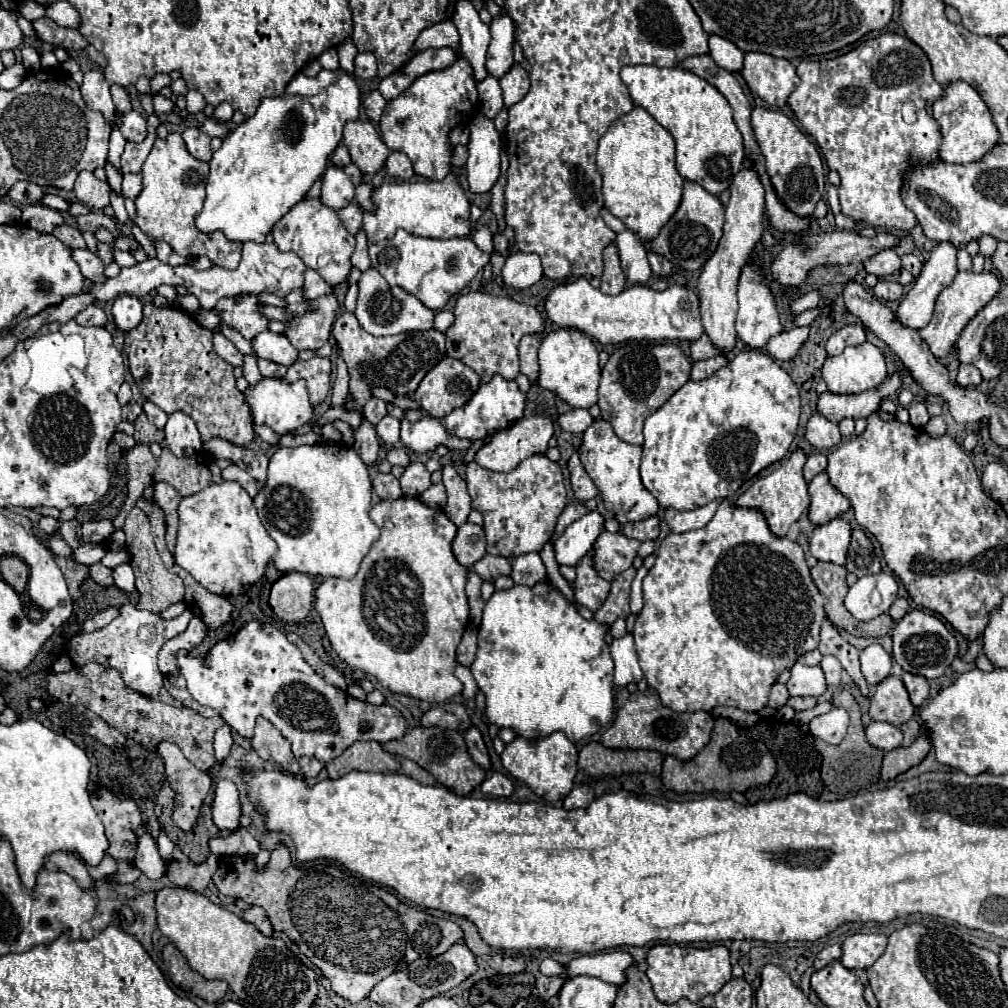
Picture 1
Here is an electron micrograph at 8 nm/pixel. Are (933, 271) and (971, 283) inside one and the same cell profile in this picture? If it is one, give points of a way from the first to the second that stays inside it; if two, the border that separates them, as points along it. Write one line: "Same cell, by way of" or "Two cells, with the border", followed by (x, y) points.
Two cells, with the border (918, 331), (928, 325), (928, 322), (930, 322), (934, 315), (936, 298), (938, 298), (944, 288), (952, 284), (959, 271)

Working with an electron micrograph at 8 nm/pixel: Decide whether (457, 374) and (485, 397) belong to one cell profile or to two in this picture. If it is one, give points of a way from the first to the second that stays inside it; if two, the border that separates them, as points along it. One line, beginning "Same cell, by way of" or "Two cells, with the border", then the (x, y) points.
Two cells, with the border (440, 419), (452, 412), (452, 410), (465, 406), (478, 391), (482, 383)

